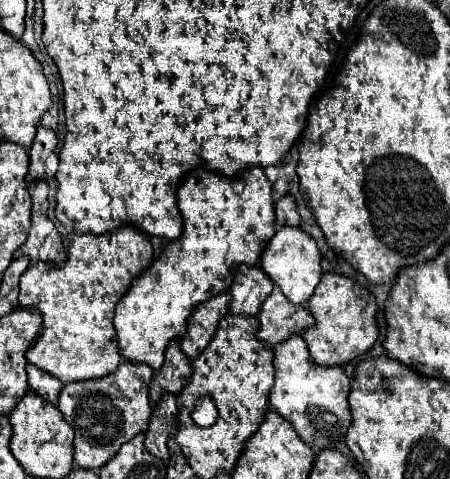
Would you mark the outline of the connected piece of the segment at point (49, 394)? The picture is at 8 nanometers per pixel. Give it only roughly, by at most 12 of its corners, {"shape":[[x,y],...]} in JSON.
{"shape":[[31,364],[29,386],[43,400],[57,404],[63,384]]}

